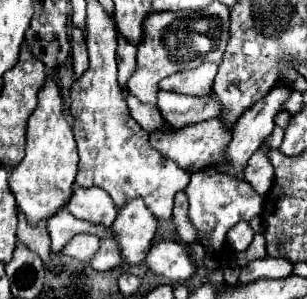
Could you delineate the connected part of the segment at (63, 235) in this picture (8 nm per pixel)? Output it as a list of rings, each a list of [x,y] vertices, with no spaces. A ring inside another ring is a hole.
[[[66,207],[48,219],[48,233],[52,239],[52,253],[58,253],[70,241],[70,237],[78,233],[92,233],[98,237],[114,239],[114,235],[110,233],[110,227],[90,225],[88,221],[78,221],[78,217],[74,217],[72,213],[66,213]]]

